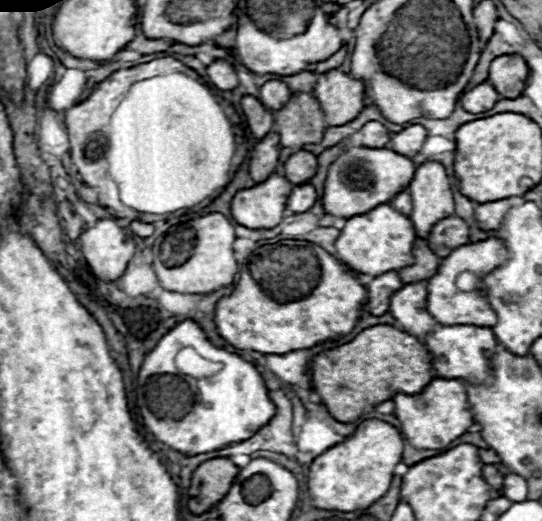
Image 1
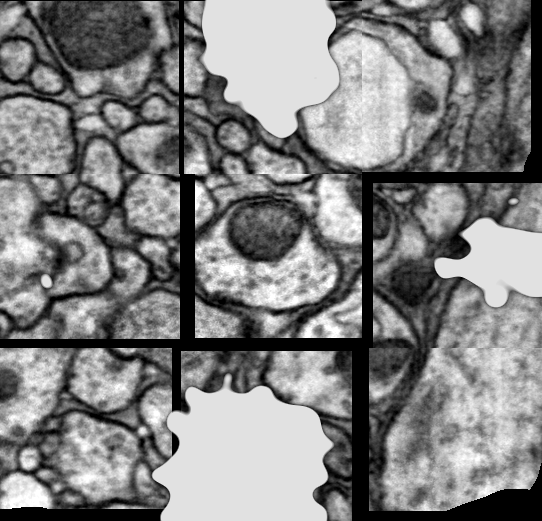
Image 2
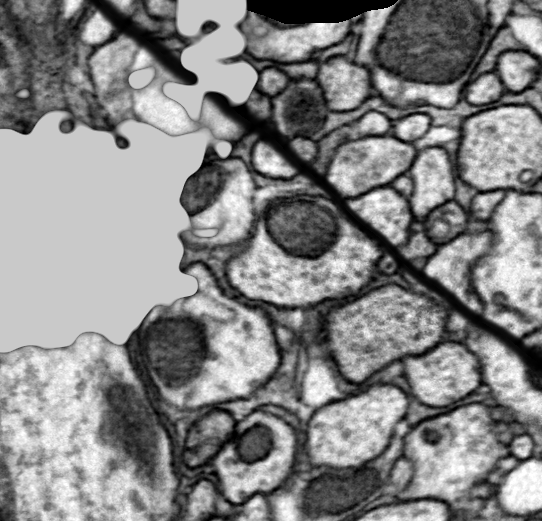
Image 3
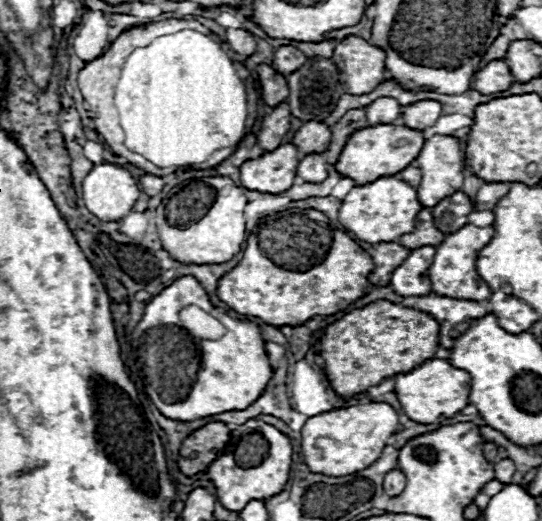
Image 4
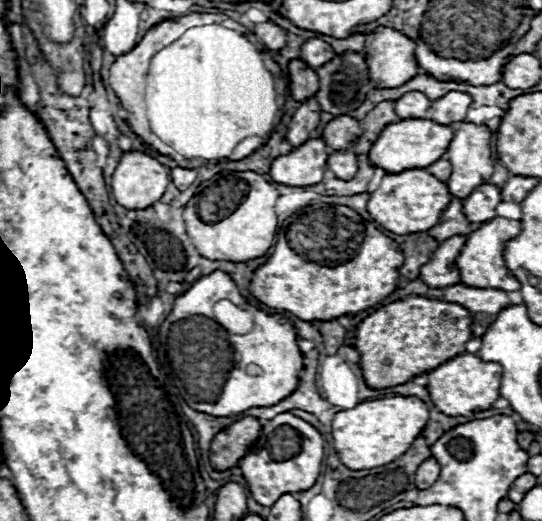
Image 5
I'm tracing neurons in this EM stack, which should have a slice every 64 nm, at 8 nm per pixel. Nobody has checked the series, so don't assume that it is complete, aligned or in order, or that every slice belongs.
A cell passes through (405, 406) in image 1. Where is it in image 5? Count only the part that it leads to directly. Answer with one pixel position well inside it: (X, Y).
(464, 385)

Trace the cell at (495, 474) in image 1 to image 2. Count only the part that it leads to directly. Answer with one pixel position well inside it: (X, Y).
(50, 442)

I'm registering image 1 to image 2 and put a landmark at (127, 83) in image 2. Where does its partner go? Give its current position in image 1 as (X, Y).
(399, 108)

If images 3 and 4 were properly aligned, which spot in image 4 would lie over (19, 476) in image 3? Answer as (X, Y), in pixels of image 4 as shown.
(13, 485)

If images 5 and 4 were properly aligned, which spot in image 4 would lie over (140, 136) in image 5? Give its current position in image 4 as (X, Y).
(111, 142)

